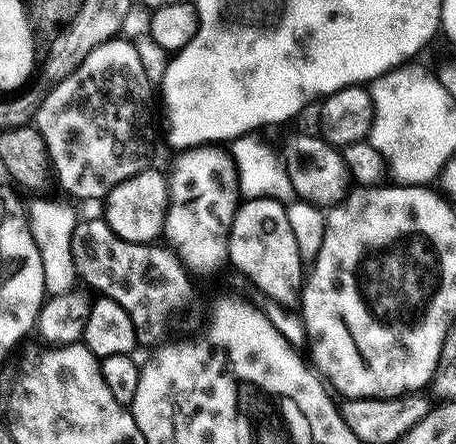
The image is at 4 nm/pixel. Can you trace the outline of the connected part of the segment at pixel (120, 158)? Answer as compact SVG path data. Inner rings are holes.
M115 37L102 43L71 75L57 80L54 87L45 96L39 98L32 115L32 126L38 131L46 146L49 170L58 178L58 183L74 199L105 200L107 193L120 181L136 177L136 173L151 166L150 158L154 155L154 103L156 95L152 90L135 44L129 39Z

